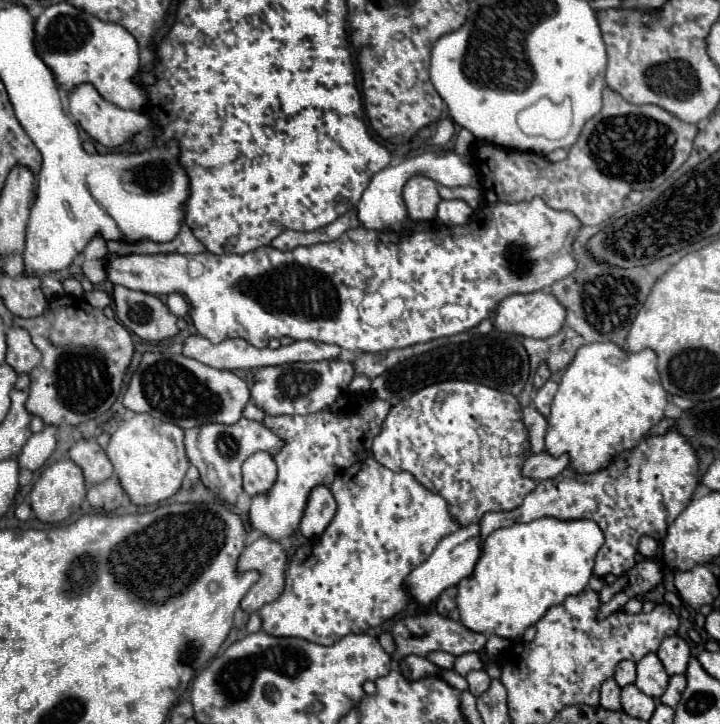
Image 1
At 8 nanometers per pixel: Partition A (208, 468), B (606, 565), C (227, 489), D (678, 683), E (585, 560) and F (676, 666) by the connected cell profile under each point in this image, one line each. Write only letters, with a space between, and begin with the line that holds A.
A C
B
D
E
F

